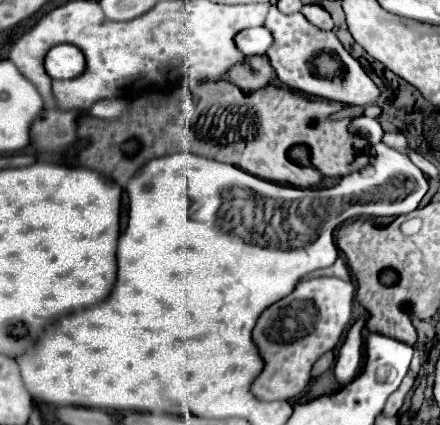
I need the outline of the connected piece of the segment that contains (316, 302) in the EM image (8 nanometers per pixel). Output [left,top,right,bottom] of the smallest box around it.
[252,277,354,401]

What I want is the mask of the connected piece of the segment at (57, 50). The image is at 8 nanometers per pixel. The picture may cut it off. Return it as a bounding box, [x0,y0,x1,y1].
[44,45,86,79]

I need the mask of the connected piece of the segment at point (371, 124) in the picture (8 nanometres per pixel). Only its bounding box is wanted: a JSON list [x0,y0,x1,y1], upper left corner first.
[348,115,382,145]

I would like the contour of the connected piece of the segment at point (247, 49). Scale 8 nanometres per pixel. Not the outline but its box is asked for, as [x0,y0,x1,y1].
[234,27,272,57]

